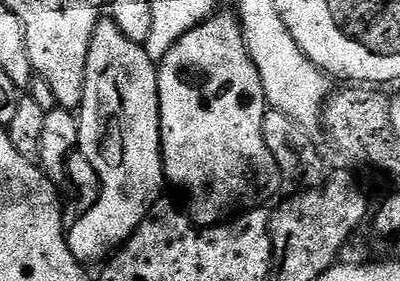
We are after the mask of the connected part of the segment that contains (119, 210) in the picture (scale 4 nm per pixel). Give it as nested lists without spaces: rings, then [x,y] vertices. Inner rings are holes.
[[[100,19],[93,31],[93,39],[89,43],[89,59],[85,63],[85,95],[83,96],[82,105],[77,110],[77,116],[79,118],[78,152],[81,154],[82,160],[91,165],[93,171],[97,171],[99,176],[99,188],[97,190],[99,202],[88,213],[81,214],[76,219],[75,226],[70,226],[67,229],[67,246],[69,251],[73,251],[73,255],[81,263],[99,260],[99,262],[102,262],[104,259],[110,258],[122,246],[123,242],[134,235],[139,224],[147,217],[147,212],[164,196],[163,185],[165,186],[163,153],[159,150],[159,144],[161,143],[161,135],[159,134],[159,70],[156,62],[152,61],[151,56],[148,55],[146,48],[125,39],[125,35],[118,29],[117,23],[113,23],[110,19]]]

